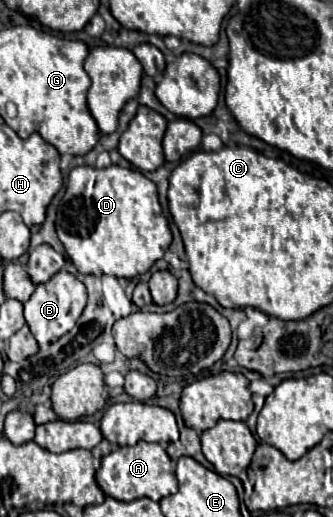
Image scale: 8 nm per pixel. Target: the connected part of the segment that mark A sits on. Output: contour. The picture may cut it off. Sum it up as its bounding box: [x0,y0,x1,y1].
[97,441,177,501]

